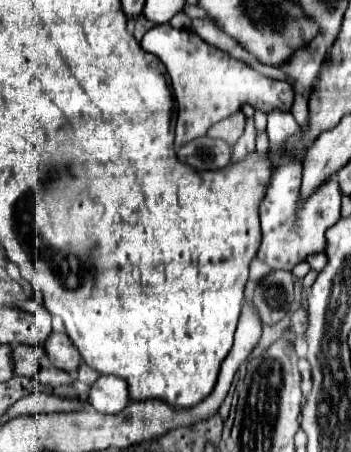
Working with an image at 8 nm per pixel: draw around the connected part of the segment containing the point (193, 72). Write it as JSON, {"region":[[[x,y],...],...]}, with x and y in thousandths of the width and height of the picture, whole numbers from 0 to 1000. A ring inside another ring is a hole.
{"region":[[[481,51],[442,55],[402,86],[402,104],[419,117],[447,122],[487,170],[487,192],[504,219],[504,285],[499,285],[499,325],[578,303],[590,285],[630,263],[687,246],[692,232],[715,232],[726,246],[766,250],[778,241],[829,246],[840,201],[823,184],[766,175],[726,157],[709,139],[652,126],[647,117],[584,95],[561,73],[538,64],[493,64]]]}

